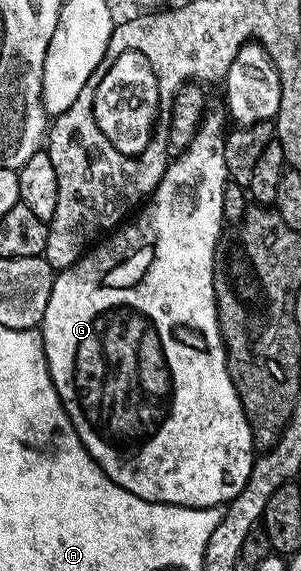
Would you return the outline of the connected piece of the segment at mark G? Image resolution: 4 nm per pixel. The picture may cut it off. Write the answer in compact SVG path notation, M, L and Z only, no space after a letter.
M205 107L204 116L200 119L200 129L194 134L190 146L169 163L150 199L135 213L136 220L129 219L107 238L101 239L93 247L97 247L96 249L92 248L76 263L55 273L50 290L50 302L46 302L46 314L42 325L44 353L48 359L50 378L54 382L57 394L60 395L61 402L64 403L64 409L78 438L84 444L84 449L92 455L96 465L114 483L122 486L122 490L130 490L130 494L155 504L168 504L177 508L215 508L227 505L228 501L242 490L242 486L246 486L246 478L250 478L254 459L252 431L234 382L228 373L228 357L224 355L224 341L220 338L214 290L216 246L222 239L220 227L225 227L226 224L222 214L220 193L222 186L229 183L224 157L224 123L229 123L229 120L230 117L223 107Z

